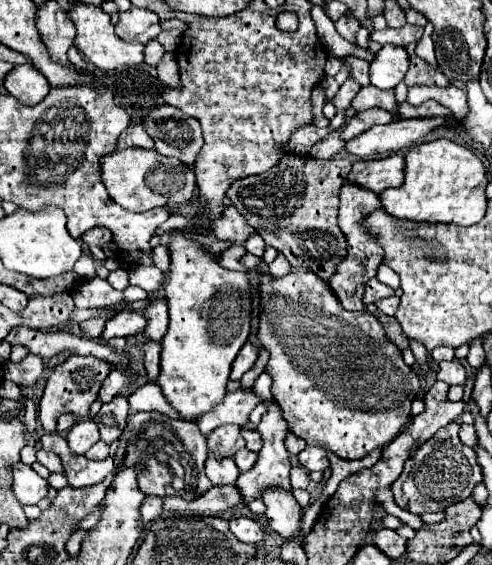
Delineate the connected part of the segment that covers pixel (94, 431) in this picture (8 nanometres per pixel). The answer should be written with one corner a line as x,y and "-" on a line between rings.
91,419
77,421
67,433
67,441
69,441
69,449
73,453
85,455
85,451
89,451
99,441
99,429
97,429
95,421
91,421

